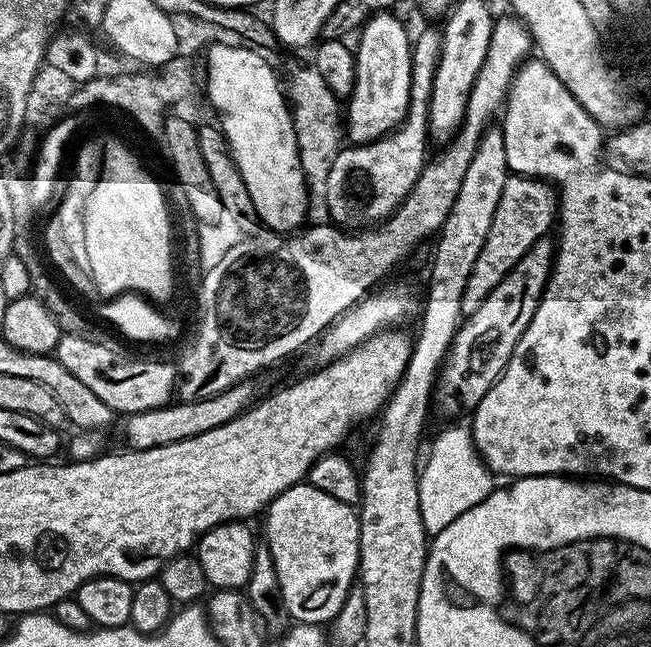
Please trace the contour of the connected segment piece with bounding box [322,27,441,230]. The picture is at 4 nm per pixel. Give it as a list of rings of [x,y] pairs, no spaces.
[[[424,28],[412,40],[412,85],[408,112],[387,135],[369,144],[341,147],[332,160],[329,177],[322,189],[328,212],[337,225],[356,230],[383,222],[410,194],[426,163],[424,151],[430,145],[428,107],[434,74],[438,70],[441,29]]]

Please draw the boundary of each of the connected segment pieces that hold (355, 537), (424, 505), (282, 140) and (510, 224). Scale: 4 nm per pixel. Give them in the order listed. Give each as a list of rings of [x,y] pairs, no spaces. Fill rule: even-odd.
[[[301,482],[290,486],[282,494],[278,494],[273,498],[271,504],[266,509],[266,517],[268,521],[265,522],[264,528],[268,531],[266,543],[270,554],[274,558],[274,570],[278,570],[278,582],[282,590],[282,598],[284,599],[284,610],[288,613],[293,621],[302,624],[315,624],[317,626],[324,626],[335,619],[340,607],[346,600],[347,591],[353,580],[357,579],[358,569],[360,567],[360,518],[357,509],[350,504],[343,504],[338,502],[338,498],[330,498],[330,494],[326,494],[322,490],[318,490],[313,484]]]
[[[467,427],[448,428],[445,432],[438,433],[432,444],[432,453],[425,464],[423,461],[418,475],[418,502],[422,510],[422,522],[430,534],[440,532],[458,514],[484,500],[494,487],[493,473],[488,471],[481,460],[472,441],[472,433]]]
[[[213,43],[206,48],[207,54],[208,100],[216,111],[215,119],[228,140],[234,162],[242,174],[242,182],[246,182],[246,190],[250,190],[250,202],[254,202],[256,220],[264,223],[261,225],[265,229],[277,234],[291,234],[305,223],[303,220],[308,216],[310,187],[304,180],[303,168],[300,165],[295,124],[292,121],[292,110],[286,99],[285,89],[282,84],[280,88],[280,80],[271,68],[273,65],[260,58],[254,47]]]
[[[509,175],[502,189],[502,198],[498,198],[498,210],[494,210],[494,222],[486,242],[474,262],[468,275],[466,290],[462,294],[461,313],[467,314],[482,303],[486,294],[502,282],[510,269],[528,253],[536,240],[543,239],[548,227],[553,227],[558,216],[558,196],[551,183],[534,176]]]

